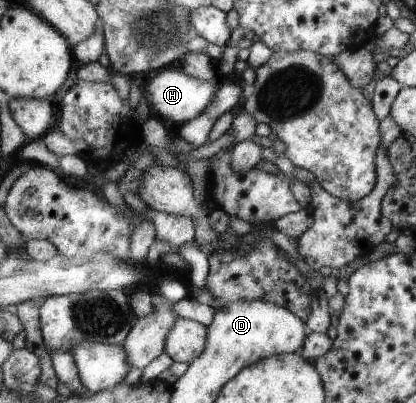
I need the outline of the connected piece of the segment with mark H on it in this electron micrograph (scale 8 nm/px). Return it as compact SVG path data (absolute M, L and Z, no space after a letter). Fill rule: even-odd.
M176 64L159 71L141 89L143 89L152 112L163 117L163 119L171 119L179 127L183 123L196 118L199 114L204 114L209 103L216 97L216 91L220 85L220 81L203 81L190 76Z

